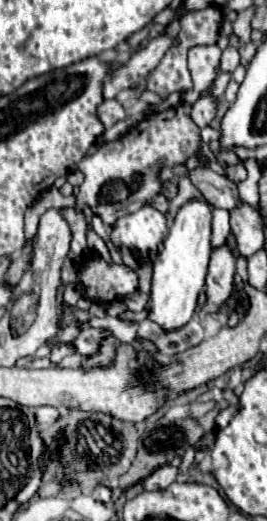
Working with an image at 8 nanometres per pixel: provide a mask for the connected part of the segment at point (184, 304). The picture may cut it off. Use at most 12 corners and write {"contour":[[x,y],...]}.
{"contour":[[183,203],[153,265],[149,317],[195,313],[211,257],[211,205]]}

